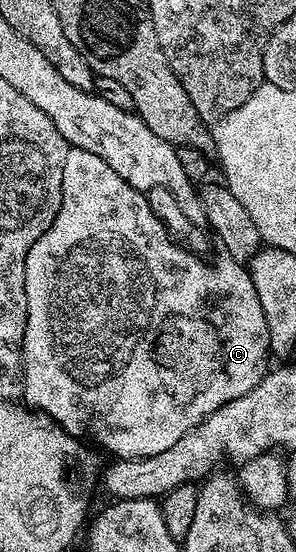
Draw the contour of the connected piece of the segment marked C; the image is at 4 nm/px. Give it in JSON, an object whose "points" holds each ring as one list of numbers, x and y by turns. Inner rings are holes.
{"points":[[69,146,66,165,62,169,62,205,58,209,58,217,54,217,50,229,46,229,46,233,34,241,30,253,26,253,23,402,29,408,47,415,66,433,83,437,97,448,105,447,112,454,110,456,116,459,140,459,165,452,222,405,254,389,263,381,270,367,266,313,262,313,262,301,258,301,258,292,254,289,252,274,247,266,227,257,207,263,194,252,179,247,172,240,173,232,167,222,156,216,148,199,145,192,134,189,125,179,118,177,118,173,114,173,114,169,110,169,102,157,81,147]]}

